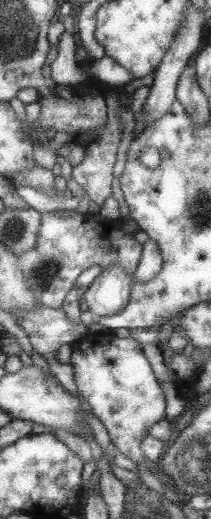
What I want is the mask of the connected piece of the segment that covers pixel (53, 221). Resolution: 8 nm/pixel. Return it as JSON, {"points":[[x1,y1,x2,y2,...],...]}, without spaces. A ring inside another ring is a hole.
{"points":[[60,212,46,214,37,247,20,256,25,278,33,292,37,292,37,300,41,305,63,308,80,276,99,264,105,269,111,268,113,264,125,268,135,279,144,256,145,244,141,244,132,233,129,234,123,227,125,224,125,218,115,220,100,213,79,212,71,217,62,216]]}

